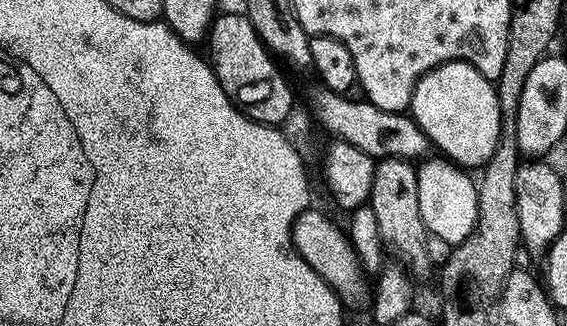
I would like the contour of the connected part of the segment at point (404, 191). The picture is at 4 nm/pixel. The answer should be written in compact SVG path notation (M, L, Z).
M382 158L376 162L370 205L378 219L378 232L385 251L413 279L424 278L432 270L432 254L428 251L430 233L418 210L417 167L407 158Z

